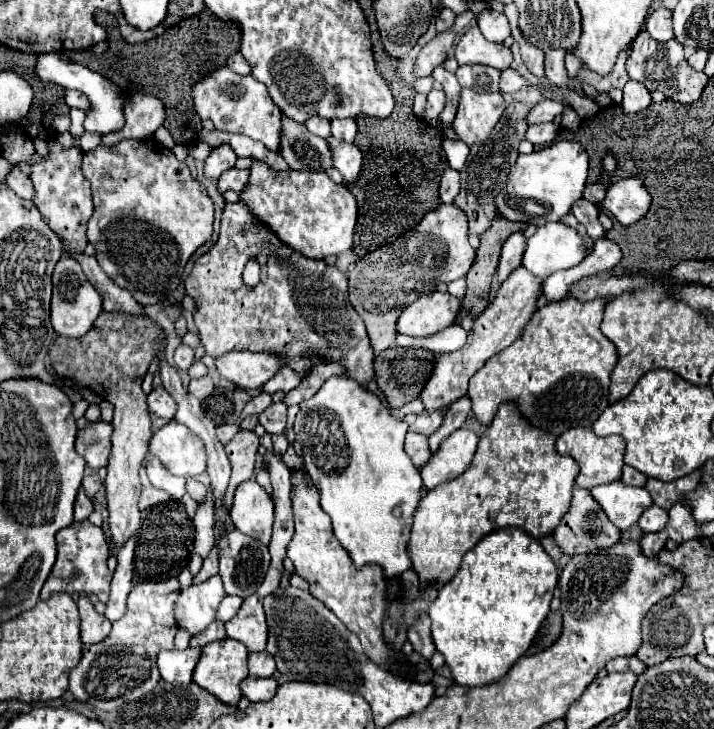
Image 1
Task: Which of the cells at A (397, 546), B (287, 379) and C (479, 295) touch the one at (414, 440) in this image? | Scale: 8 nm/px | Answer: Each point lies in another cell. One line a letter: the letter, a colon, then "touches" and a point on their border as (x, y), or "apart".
A: touches (407, 454)
B: apart
C: apart

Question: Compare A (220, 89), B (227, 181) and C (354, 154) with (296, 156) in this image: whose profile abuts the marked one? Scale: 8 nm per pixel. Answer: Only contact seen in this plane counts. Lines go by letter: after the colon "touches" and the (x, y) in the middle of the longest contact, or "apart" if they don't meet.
A: touches (281, 135)
B: apart
C: touches (330, 151)

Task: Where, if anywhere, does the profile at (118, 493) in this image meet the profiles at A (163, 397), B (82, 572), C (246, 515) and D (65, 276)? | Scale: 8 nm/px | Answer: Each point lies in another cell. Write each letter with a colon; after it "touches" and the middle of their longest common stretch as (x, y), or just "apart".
A: touches (147, 405)
B: touches (109, 540)
C: apart
D: touches (83, 334)

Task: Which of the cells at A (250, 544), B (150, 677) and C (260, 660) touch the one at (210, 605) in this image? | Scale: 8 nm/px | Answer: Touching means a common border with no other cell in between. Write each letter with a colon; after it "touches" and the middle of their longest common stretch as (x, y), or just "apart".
A: touches (222, 584)
B: touches (174, 607)
C: apart

